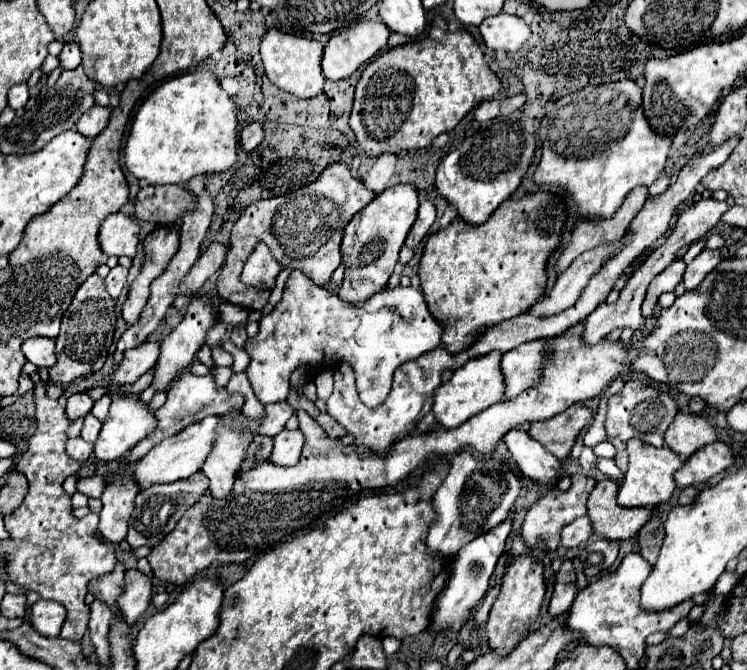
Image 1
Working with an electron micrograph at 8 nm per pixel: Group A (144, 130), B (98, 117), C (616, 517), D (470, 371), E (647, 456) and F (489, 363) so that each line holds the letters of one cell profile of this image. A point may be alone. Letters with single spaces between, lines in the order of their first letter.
A
B
C
D F
E

